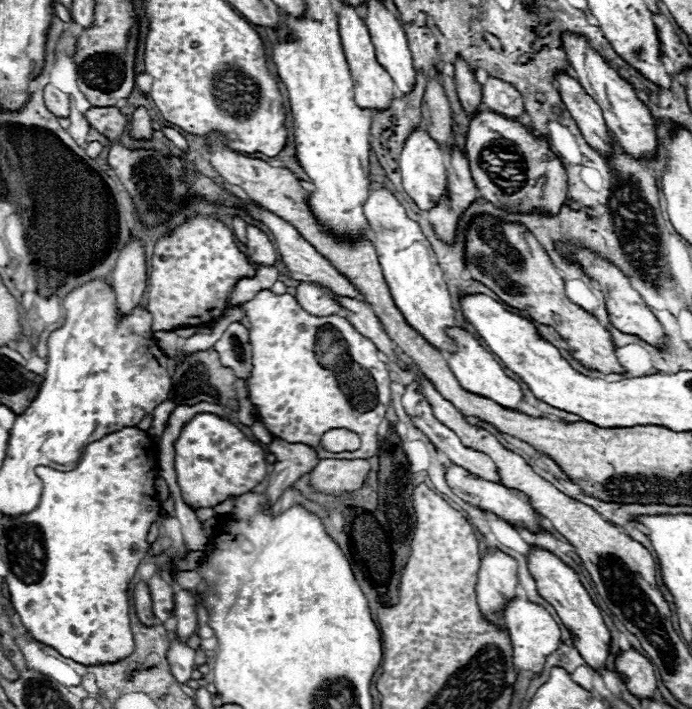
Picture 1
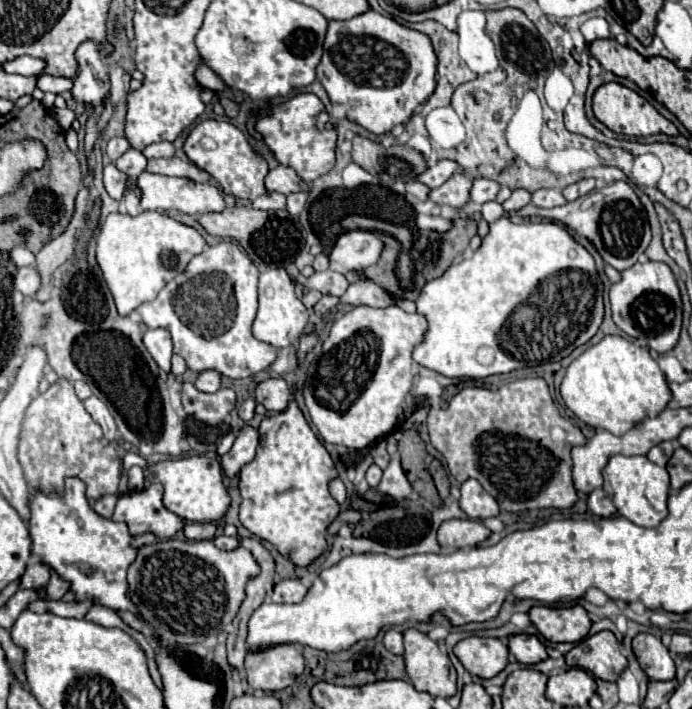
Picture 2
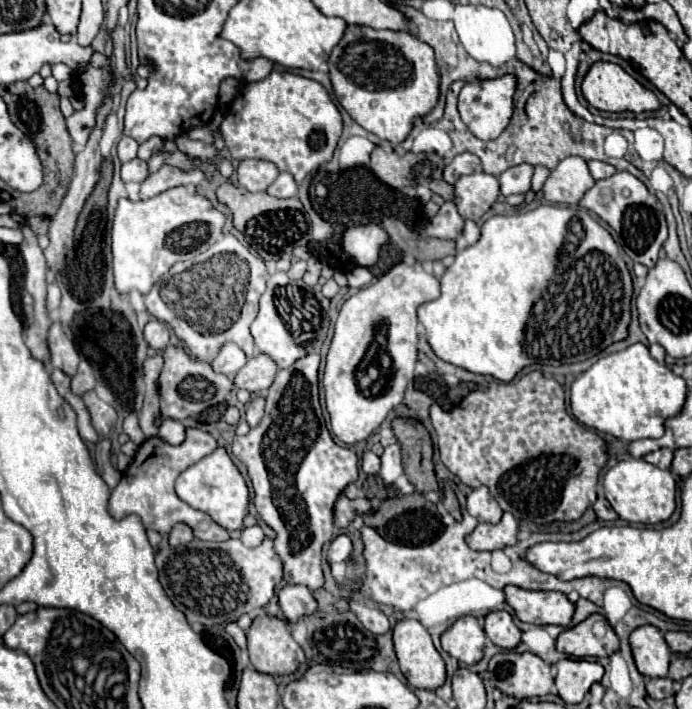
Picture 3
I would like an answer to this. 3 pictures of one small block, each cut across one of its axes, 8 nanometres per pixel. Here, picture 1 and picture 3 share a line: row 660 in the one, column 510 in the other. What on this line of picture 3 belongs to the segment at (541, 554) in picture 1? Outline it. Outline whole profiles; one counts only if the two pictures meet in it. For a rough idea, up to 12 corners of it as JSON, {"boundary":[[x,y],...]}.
{"boundary":[[506,586],[528,624],[568,626],[574,604],[562,592]]}

